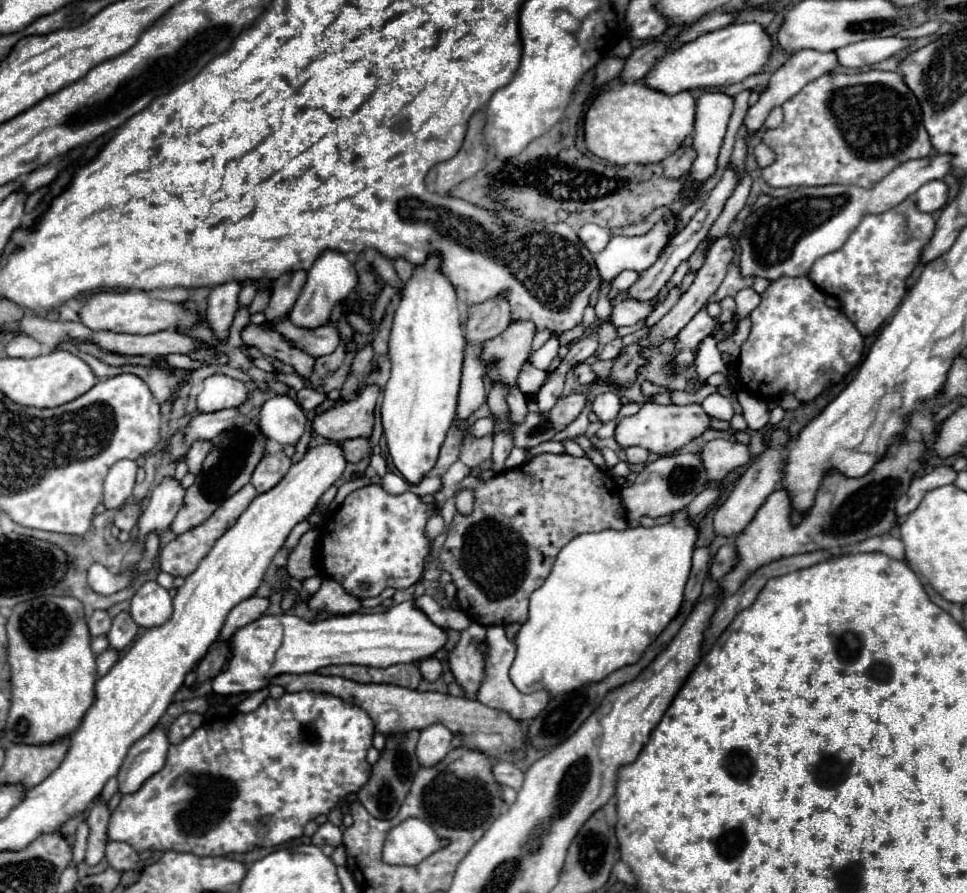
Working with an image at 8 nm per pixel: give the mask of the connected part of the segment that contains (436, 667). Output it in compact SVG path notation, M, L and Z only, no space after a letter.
M435 657L423 659L421 665L419 665L419 669L421 669L421 675L423 675L427 681L435 681L435 679L441 675L441 663L439 663Z

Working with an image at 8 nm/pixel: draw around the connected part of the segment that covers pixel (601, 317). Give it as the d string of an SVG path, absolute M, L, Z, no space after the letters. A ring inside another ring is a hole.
M669 211L661 221L657 221L653 225L653 229L649 229L645 235L639 235L639 237L613 237L609 241L609 245L595 257L595 263L601 271L601 277L603 277L603 285L601 285L601 295L599 295L599 301L595 305L595 311L597 311L597 321L605 321L609 317L609 309L611 309L611 303L607 299L607 293L609 293L609 283L625 269L633 269L633 271L645 271L649 269L657 257L661 255L661 251L667 247L667 243L671 241L671 237L675 235L675 227L677 227L677 221L679 221L679 215L675 211Z

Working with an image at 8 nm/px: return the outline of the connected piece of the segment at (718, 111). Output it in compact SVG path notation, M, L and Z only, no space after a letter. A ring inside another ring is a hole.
M707 91L703 93L699 99L697 99L697 113L695 113L695 135L693 135L693 149L695 149L695 159L691 163L691 169L689 173L685 175L685 187L681 189L681 201L687 205L691 203L699 189L705 185L705 181L709 177L713 177L715 169L717 169L717 157L719 157L719 149L723 145L723 137L725 137L725 131L727 131L727 123L729 123L729 117L733 113L733 105L735 105L735 99L729 97L727 93L723 91Z

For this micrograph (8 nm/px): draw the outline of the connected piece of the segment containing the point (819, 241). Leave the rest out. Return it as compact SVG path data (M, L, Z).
M931 155L901 163L873 189L861 189L853 185L799 187L783 197L777 197L769 205L751 213L745 221L745 231L737 241L741 247L741 275L765 277L769 281L785 275L807 275L819 257L837 251L847 241L865 213L883 213L905 201L921 185L943 179L949 171L949 155Z

